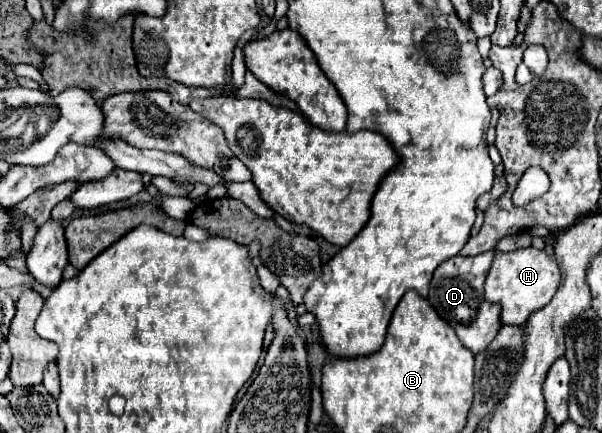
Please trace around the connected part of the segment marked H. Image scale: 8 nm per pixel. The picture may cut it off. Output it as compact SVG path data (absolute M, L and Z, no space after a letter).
M518 248L512 252L498 252L486 276L486 298L502 306L502 322L522 326L532 312L546 306L560 286L560 268L552 254L536 248Z

